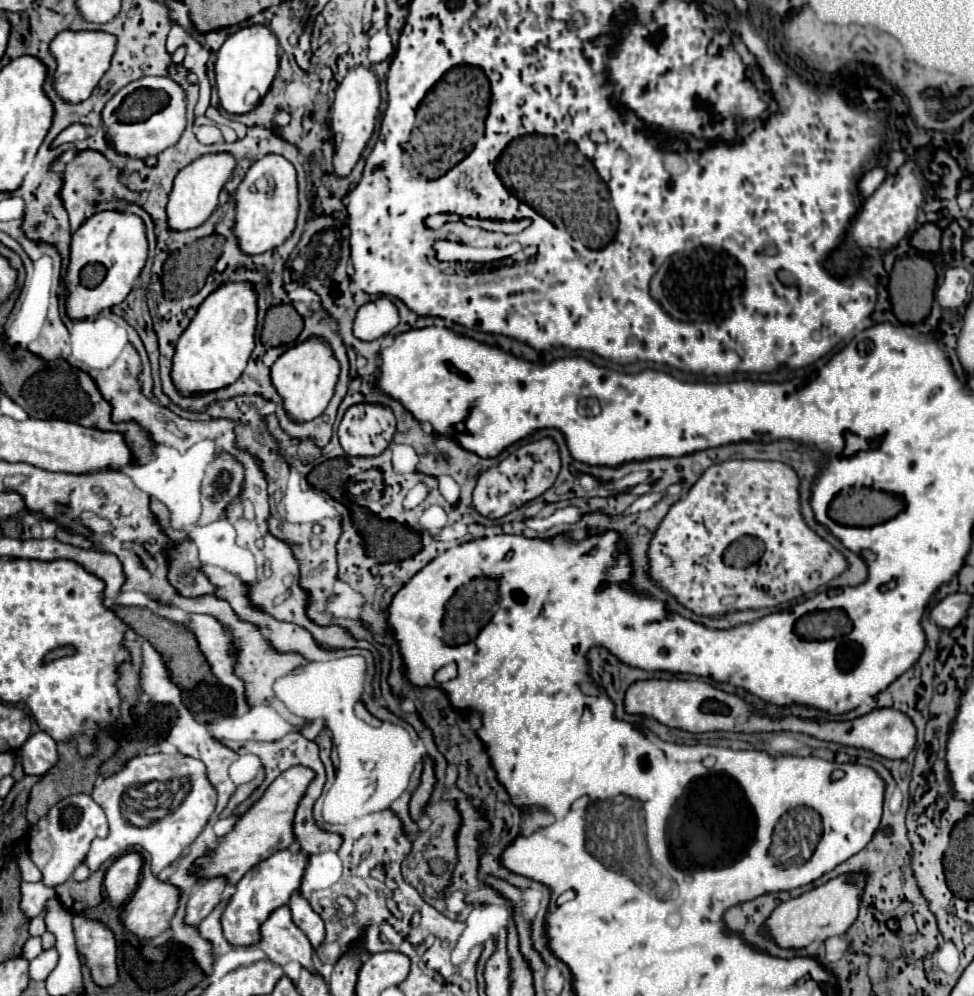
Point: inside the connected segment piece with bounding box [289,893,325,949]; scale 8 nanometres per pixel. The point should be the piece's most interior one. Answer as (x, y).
(304, 917)

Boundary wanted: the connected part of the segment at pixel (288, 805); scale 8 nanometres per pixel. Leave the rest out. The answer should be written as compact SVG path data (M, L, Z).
M295 765L283 771L269 785L265 795L247 813L239 817L233 831L219 841L215 851L197 861L197 875L199 877L225 875L231 883L237 883L249 869L253 869L253 865L257 865L257 861L265 861L265 857L271 857L275 851L287 849L293 843L297 843L297 839L293 837L293 813L297 811L297 801L301 801L313 777L315 777L313 769L303 765Z

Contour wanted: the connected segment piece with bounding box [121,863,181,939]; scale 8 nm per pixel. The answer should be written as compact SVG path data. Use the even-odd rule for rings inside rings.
M145 863L143 879L139 881L139 887L135 889L129 903L123 905L123 911L121 911L123 925L129 931L133 931L135 935L139 935L141 939L153 939L169 929L169 921L173 919L173 915L179 907L179 899L181 899L181 889L167 883L167 881L157 879L157 875L149 869L149 863Z

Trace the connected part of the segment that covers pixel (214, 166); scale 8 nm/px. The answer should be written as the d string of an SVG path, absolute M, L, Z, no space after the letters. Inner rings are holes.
M207 153L191 161L185 169L181 169L175 177L173 191L167 203L169 227L177 231L185 231L203 225L211 217L213 209L217 209L219 193L229 181L229 177L233 177L233 169L237 169L237 159L231 153Z

